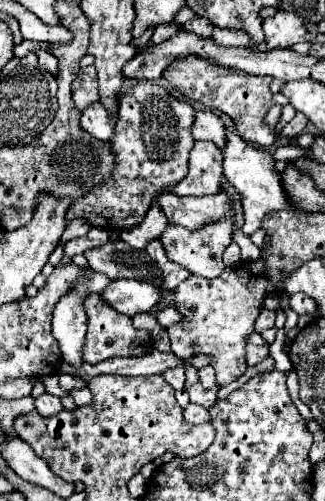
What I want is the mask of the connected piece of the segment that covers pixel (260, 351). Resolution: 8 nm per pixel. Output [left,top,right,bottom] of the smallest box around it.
[246,332,268,366]

